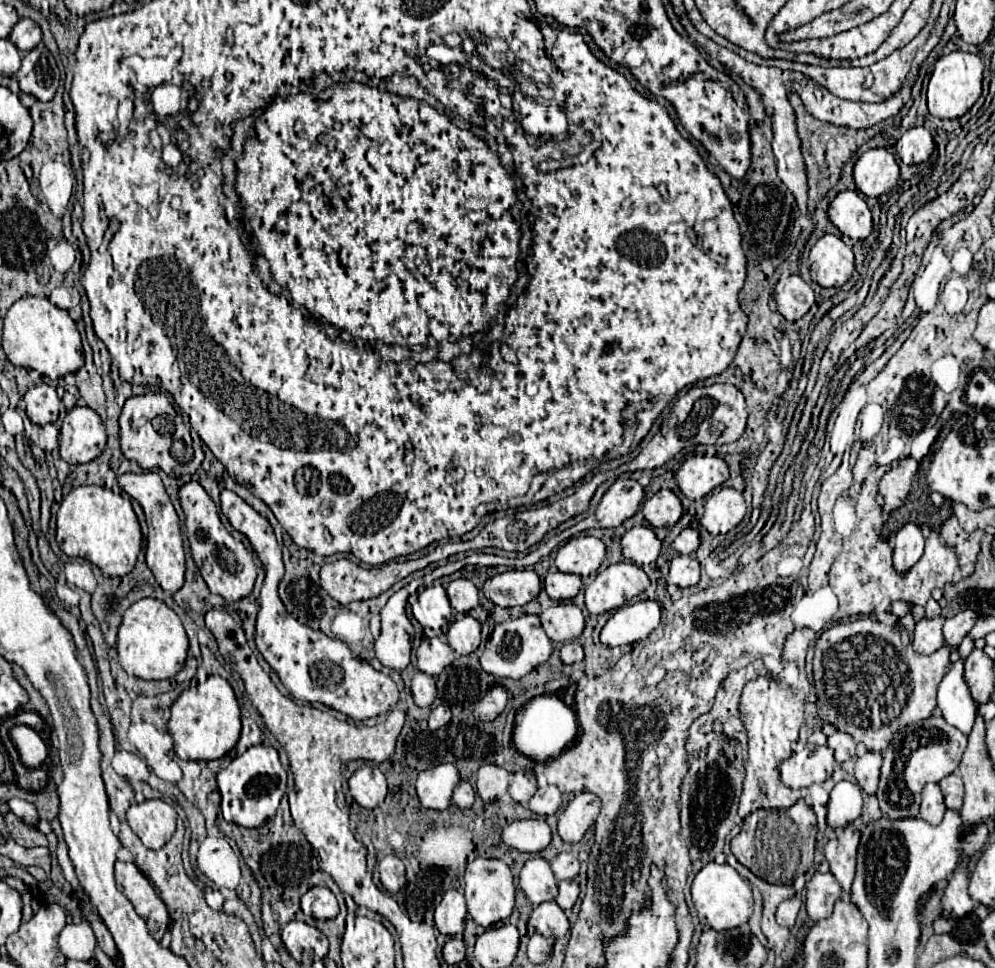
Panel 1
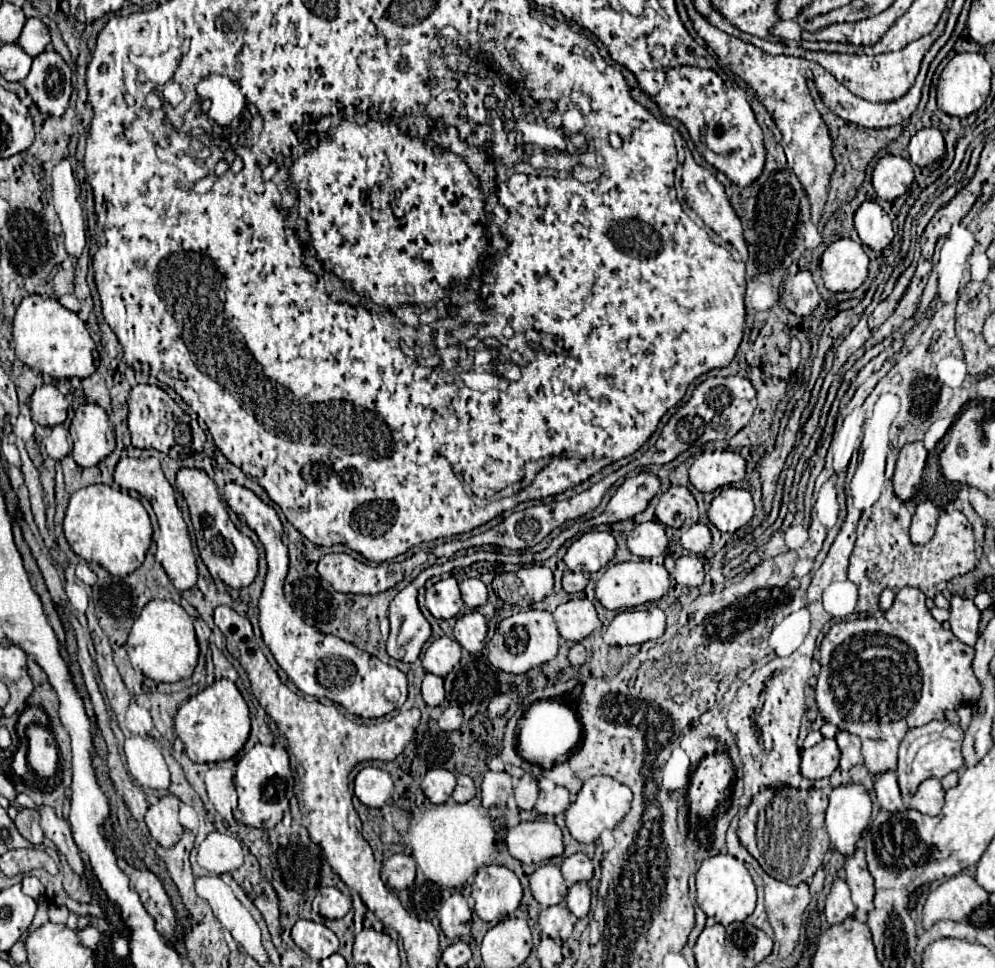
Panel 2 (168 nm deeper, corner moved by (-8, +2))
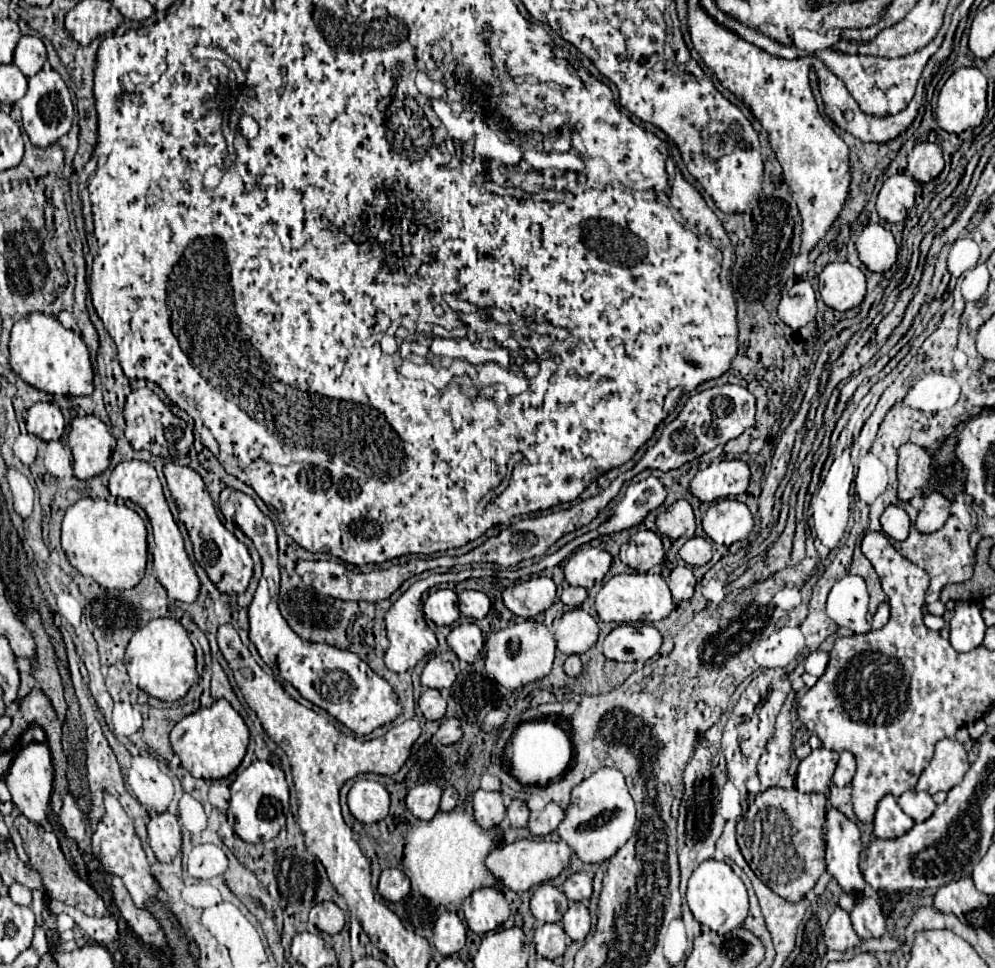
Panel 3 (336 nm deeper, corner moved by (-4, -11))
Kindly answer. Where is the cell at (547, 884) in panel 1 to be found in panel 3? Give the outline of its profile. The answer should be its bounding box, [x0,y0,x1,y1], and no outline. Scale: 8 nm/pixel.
[530,883,568,923]

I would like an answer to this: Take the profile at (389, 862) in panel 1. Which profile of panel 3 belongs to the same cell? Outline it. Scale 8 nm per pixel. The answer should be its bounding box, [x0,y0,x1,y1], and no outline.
[378,869,410,901]

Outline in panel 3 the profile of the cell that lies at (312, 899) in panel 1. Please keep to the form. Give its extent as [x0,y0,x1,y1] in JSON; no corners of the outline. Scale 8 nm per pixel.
[310,901,346,933]

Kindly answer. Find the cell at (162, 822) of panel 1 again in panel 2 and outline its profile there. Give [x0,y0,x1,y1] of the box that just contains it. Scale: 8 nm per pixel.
[146,794,184,848]

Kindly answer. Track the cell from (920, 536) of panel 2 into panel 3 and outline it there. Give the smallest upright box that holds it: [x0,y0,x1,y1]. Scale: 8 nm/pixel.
[916,493,950,533]

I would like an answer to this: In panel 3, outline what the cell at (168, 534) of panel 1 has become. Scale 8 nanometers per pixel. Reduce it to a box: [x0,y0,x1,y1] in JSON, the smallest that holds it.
[108,461,200,603]

